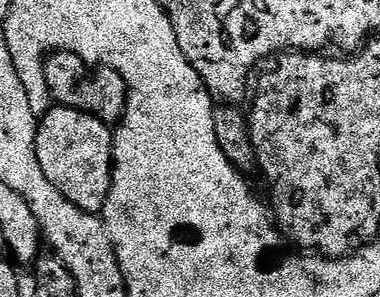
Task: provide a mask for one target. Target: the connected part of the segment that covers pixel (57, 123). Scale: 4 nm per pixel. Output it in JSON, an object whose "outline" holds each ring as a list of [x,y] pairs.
{"outline":[[[55,107],[47,116],[42,116],[36,150],[53,183],[68,192],[80,191],[83,195],[92,195],[93,198],[99,199],[113,187],[113,131],[95,116],[98,114],[88,113],[83,109],[75,110],[79,111],[66,111],[63,107]]]}

